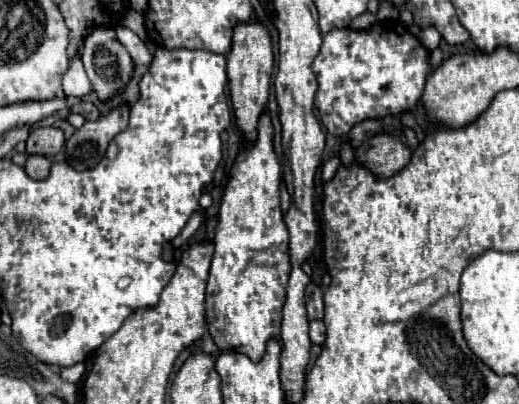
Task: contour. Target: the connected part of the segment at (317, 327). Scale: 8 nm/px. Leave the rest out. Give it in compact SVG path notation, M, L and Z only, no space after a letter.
M310 320L310 340L314 344L324 344L326 338L326 326L322 320Z

